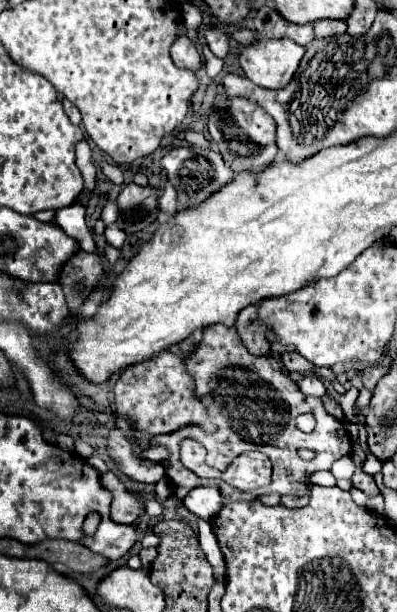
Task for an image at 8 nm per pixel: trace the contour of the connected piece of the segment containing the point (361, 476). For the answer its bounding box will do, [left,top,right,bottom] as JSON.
[352,469,380,497]

